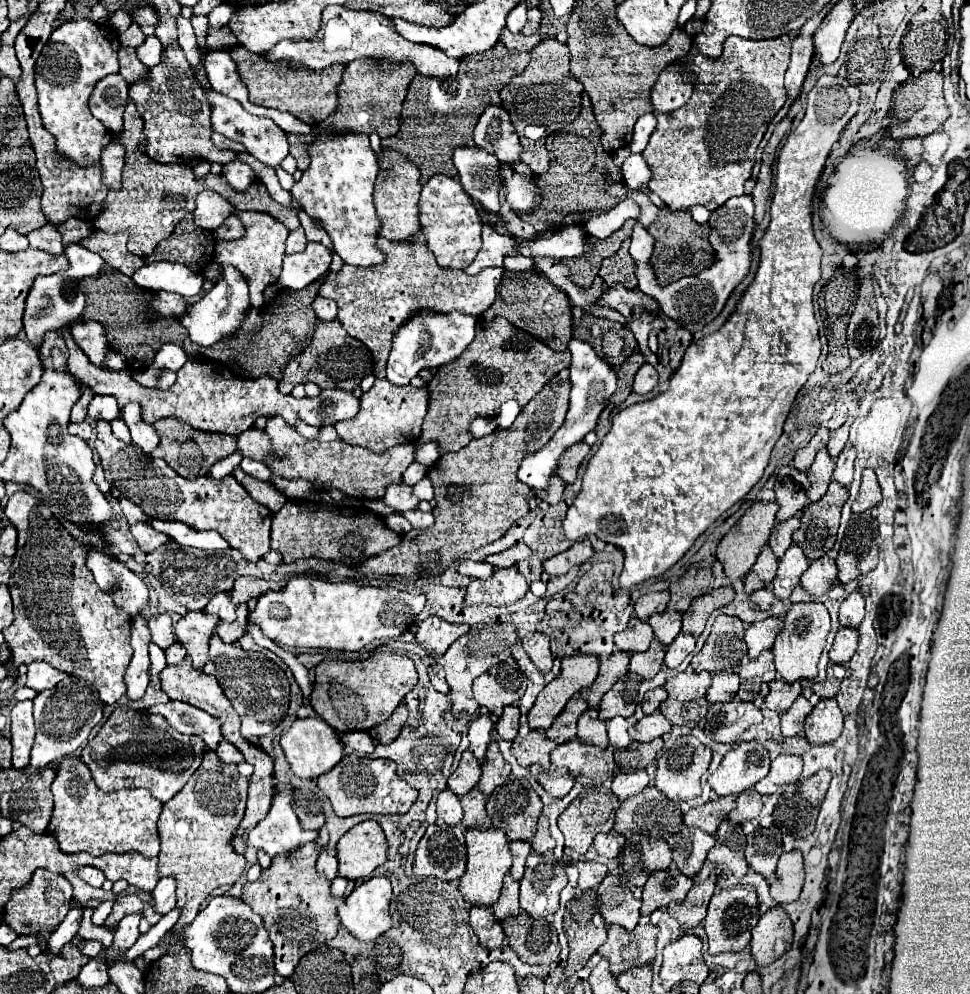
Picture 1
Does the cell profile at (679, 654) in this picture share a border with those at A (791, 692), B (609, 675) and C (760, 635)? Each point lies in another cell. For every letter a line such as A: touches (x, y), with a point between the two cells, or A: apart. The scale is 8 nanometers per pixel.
A: apart
B: apart
C: apart

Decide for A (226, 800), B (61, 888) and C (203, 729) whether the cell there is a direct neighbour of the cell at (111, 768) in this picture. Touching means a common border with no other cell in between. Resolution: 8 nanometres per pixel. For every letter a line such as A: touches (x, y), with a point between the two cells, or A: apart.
A: touches (189, 778)
B: apart
C: touches (177, 729)

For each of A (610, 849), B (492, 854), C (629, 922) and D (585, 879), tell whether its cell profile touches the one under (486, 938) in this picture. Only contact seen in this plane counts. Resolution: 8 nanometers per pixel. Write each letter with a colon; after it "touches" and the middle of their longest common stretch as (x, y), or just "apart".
A: apart
B: touches (481, 905)
C: apart
D: apart

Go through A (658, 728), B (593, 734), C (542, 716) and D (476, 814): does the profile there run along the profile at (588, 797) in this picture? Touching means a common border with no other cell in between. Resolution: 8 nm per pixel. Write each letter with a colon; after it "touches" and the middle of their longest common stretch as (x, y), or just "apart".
A: apart
B: apart
C: apart
D: apart

